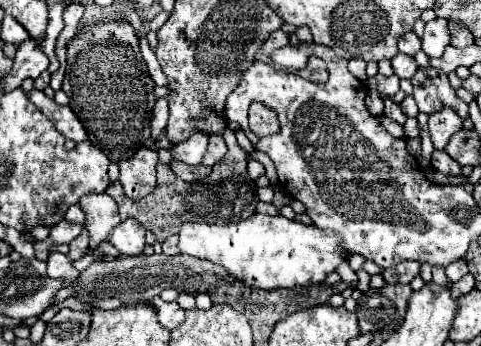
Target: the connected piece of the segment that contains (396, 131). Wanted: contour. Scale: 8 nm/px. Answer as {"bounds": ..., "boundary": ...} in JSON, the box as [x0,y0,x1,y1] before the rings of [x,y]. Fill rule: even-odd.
{"bounds":[380,116,406,138],"boundary":[[[380,116],[380,120],[382,120],[382,124],[384,124],[384,128],[394,136],[394,138],[406,138],[406,134],[404,134],[404,130],[402,130],[402,126],[398,124],[398,122],[394,122],[392,118],[388,118],[388,116]]]}

